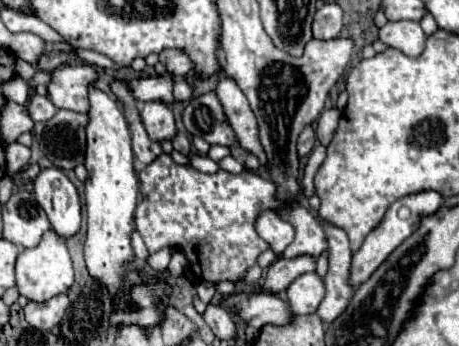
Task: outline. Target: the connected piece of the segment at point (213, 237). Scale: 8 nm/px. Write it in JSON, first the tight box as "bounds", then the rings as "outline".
{"bounds":[136,154,326,284],"outline":[[[160,154],[140,174],[140,202],[136,208],[136,230],[140,232],[148,252],[158,252],[162,246],[180,248],[188,258],[188,270],[194,278],[218,284],[222,280],[244,280],[246,270],[256,264],[260,252],[268,244],[256,232],[256,220],[264,210],[274,210],[290,222],[296,230],[294,242],[286,256],[310,254],[318,258],[326,250],[324,228],[318,218],[300,202],[286,202],[278,198],[276,184],[260,178],[254,172],[242,174],[216,172],[202,174],[194,168],[176,164],[170,156]]]}

